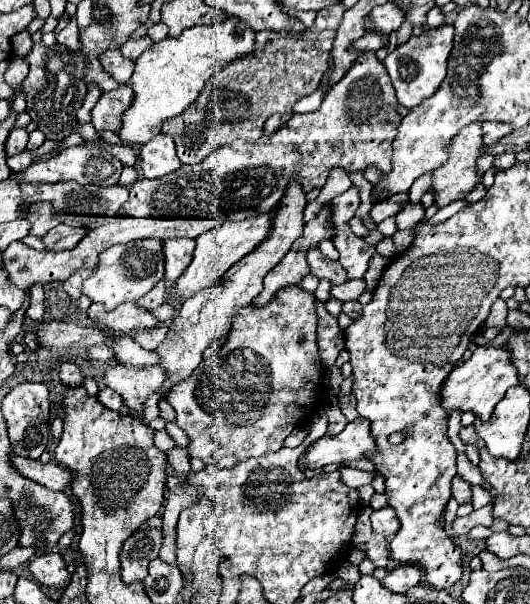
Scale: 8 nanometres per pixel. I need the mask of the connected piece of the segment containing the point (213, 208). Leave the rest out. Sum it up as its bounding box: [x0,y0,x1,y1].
[122,51,402,221]

